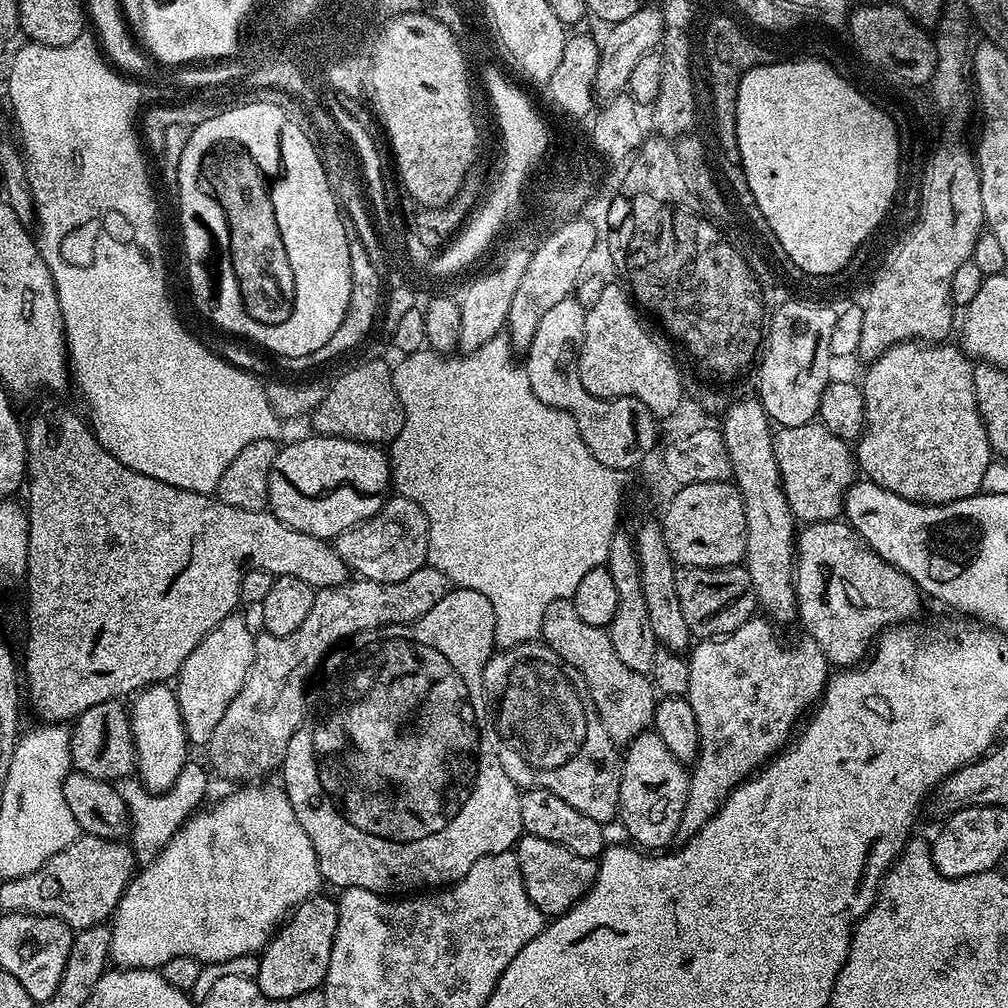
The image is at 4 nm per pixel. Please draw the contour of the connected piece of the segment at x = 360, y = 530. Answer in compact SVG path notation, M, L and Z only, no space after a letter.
M392 494L381 503L375 516L337 536L334 547L357 577L374 582L402 582L402 578L410 578L414 570L425 567L428 559L428 519L413 500Z

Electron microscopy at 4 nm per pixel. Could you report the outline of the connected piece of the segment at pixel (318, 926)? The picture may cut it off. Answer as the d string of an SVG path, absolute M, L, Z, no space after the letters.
M324 894L311 896L293 908L259 953L255 982L262 994L275 1000L285 1000L298 994L317 991L323 985L326 970L330 966L330 946L334 946L337 926L336 900L327 900Z

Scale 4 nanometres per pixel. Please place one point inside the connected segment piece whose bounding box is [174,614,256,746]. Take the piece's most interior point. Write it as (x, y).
(218, 667)

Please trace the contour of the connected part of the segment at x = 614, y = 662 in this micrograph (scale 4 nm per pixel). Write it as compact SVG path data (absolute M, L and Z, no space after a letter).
M571 599L555 600L546 606L540 636L543 643L554 649L563 660L570 662L570 666L580 669L590 690L590 698L598 710L598 718L602 718L606 734L610 734L617 746L631 744L636 736L653 727L652 719L658 703L658 692L653 681L645 673L630 670L630 666L618 658L607 631L585 622L578 610L574 610Z

